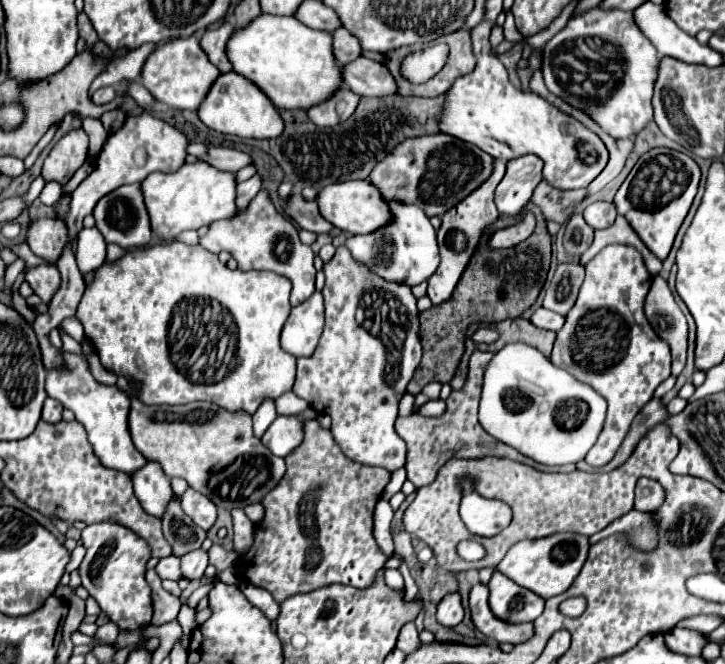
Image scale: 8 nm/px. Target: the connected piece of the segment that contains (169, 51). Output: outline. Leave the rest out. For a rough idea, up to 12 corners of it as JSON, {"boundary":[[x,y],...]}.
{"boundary":[[196,37],[160,45],[144,87],[172,109],[198,111],[220,75]]}

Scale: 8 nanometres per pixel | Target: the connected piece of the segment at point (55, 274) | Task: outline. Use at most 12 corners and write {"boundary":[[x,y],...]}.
{"boundary":[[56,265],[26,271],[26,281],[48,305],[60,289]]}

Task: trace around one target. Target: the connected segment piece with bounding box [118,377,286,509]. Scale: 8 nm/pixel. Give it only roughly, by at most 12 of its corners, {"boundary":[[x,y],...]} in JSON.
{"boundary":[[130,395],[136,449],[216,507],[284,477],[252,415]]}

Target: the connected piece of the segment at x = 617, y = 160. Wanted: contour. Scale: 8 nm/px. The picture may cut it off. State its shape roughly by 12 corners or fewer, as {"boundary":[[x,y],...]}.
{"boundary":[[634,137],[604,141],[610,159],[602,173],[586,187],[588,195],[600,191],[622,171]]}

